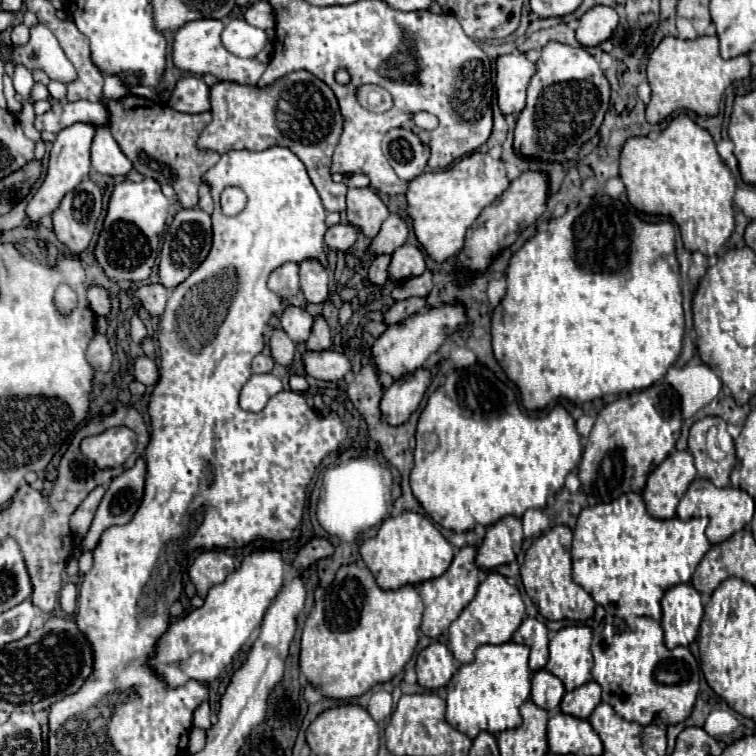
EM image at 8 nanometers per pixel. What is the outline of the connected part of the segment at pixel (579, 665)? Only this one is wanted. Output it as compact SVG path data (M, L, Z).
M584 624L564 626L550 640L550 660L546 670L564 682L570 692L592 680L592 632Z

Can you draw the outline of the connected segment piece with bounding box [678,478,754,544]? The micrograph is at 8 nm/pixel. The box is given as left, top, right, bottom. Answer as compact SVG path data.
M696 478L692 480L692 484L688 486L686 494L682 496L680 504L678 504L678 516L682 520L692 518L692 516L706 516L710 520L708 528L706 528L706 536L712 544L716 544L716 540L724 540L724 536L732 536L732 532L742 530L754 516L754 500L748 492L740 490L740 488L716 488L710 480L704 478Z

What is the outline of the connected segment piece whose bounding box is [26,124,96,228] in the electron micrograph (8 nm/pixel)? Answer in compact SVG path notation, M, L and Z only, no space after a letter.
M72 124L72 126L64 128L62 132L58 132L58 138L54 140L54 146L50 150L46 180L42 182L36 196L26 206L26 218L30 220L32 228L36 228L40 224L42 216L50 216L52 212L56 212L56 208L60 206L60 200L70 190L74 190L82 182L84 176L88 176L88 172L90 172L90 144L94 138L94 130L96 128L92 128L92 124Z

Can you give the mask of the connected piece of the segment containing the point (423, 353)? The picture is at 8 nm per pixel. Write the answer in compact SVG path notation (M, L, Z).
M456 304L456 306L440 306L440 308L426 308L420 310L418 314L410 316L408 320L388 326L386 332L376 338L376 342L372 344L372 362L376 366L376 374L390 374L394 380L416 372L424 360L434 354L444 340L454 334L462 324L466 322L464 316L464 306Z

